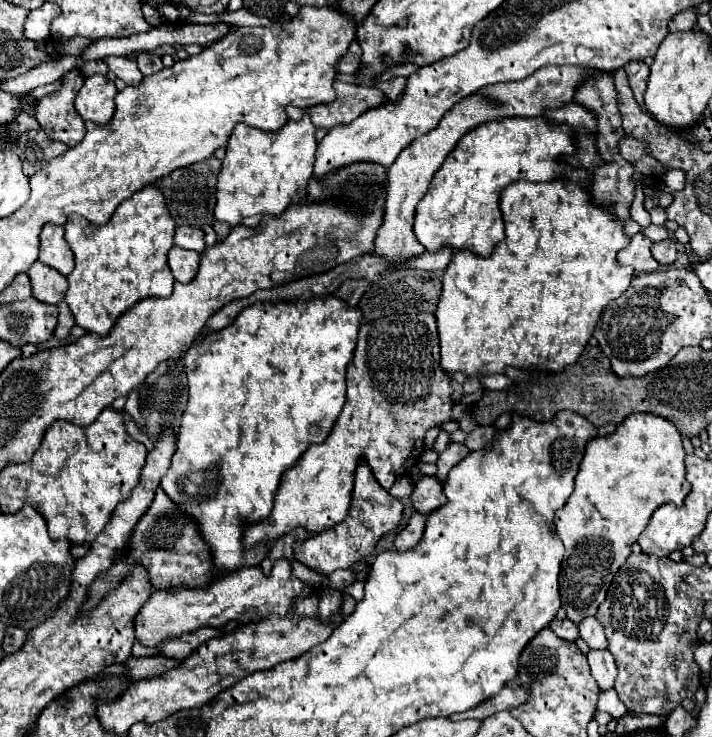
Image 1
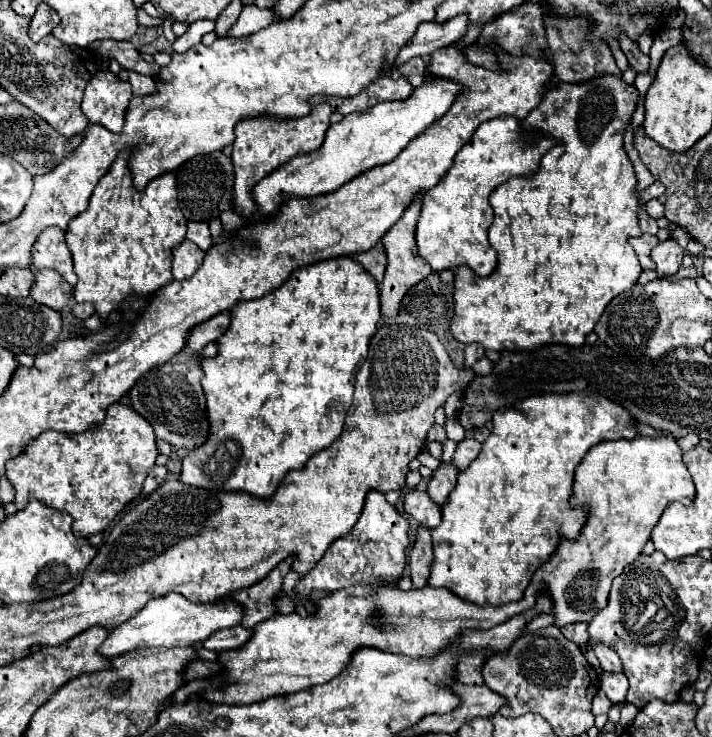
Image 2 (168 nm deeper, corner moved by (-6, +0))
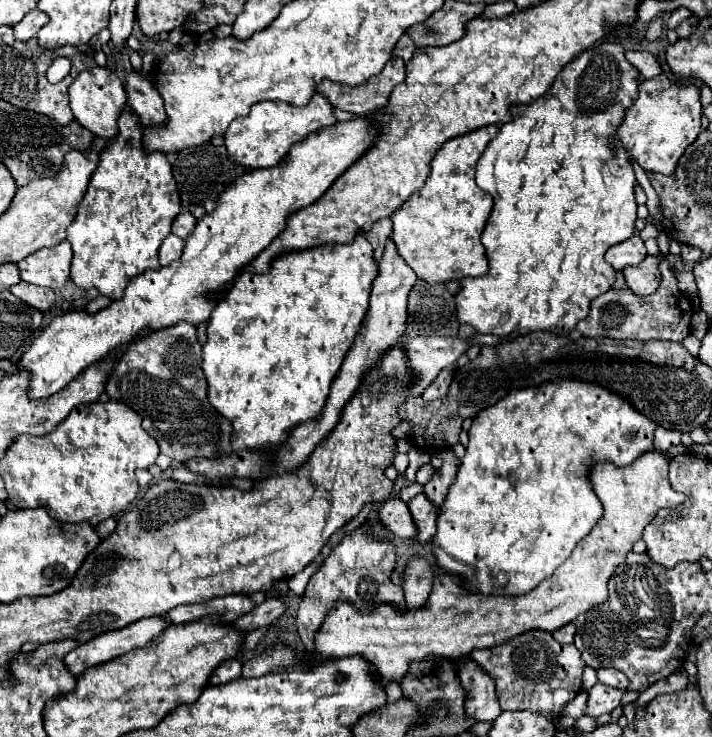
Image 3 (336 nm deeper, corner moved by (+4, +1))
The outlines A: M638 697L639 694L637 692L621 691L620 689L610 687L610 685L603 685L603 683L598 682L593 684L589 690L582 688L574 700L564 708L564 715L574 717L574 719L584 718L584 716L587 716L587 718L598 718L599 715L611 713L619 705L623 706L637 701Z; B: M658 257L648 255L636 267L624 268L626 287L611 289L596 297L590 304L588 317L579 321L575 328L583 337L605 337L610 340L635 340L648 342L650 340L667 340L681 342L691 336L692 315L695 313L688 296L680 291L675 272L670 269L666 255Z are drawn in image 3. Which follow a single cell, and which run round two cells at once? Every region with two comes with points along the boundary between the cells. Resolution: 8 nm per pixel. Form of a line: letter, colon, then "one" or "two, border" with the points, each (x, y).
A: two, border (588, 690), (587, 704), (585, 706), (586, 715)
B: two, border (665, 260), (658, 265), (660, 282), (657, 288), (650, 294), (640, 294), (626, 286)

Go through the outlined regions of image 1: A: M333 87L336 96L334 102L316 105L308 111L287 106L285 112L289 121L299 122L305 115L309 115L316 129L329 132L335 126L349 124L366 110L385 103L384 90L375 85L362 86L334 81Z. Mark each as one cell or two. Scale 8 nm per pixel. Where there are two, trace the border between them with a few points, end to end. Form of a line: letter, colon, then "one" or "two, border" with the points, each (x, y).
A: one

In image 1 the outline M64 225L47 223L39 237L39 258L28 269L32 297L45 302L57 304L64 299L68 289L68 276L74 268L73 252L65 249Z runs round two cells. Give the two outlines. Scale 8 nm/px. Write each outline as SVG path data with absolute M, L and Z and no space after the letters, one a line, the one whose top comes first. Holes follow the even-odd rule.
M45 224L39 237L39 258L37 260L58 270L65 277L72 272L75 265L73 252L68 249L62 252L62 246L65 248L64 237L64 225Z
M36 260L27 275L30 279L32 297L45 302L45 304L57 304L64 299L64 293L68 289L68 282L58 270Z

